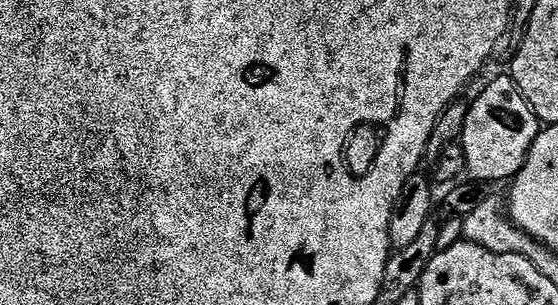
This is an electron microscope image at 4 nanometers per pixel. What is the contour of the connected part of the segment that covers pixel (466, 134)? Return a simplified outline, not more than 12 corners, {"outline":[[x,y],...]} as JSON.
{"outline":[[511,74],[468,103],[460,146],[481,185],[515,179],[542,130]]}

